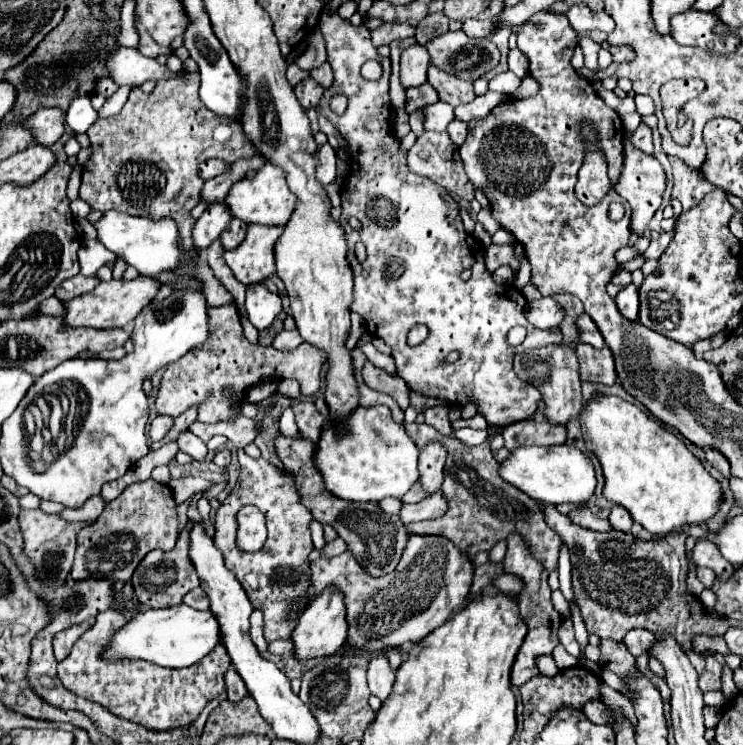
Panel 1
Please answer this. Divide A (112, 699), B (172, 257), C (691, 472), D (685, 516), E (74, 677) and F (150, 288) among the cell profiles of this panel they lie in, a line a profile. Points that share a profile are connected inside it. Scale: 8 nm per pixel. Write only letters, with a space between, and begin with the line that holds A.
A E
B
C D
F

